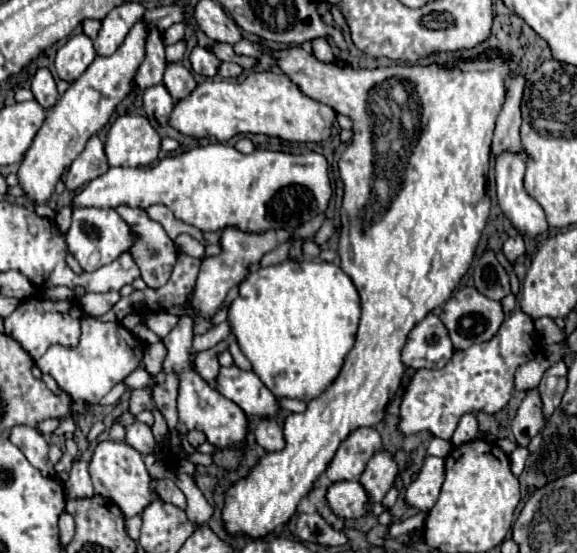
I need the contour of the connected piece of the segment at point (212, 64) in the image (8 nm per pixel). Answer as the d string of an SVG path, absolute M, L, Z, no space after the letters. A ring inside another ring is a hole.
M196 46L190 54L190 62L192 62L192 70L196 74L202 74L202 76L216 76L218 74L218 68L220 68L220 60L208 50L208 48L202 48L202 46Z

